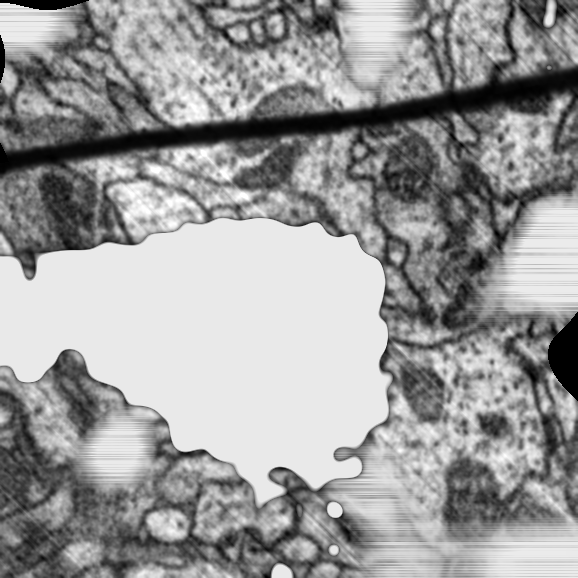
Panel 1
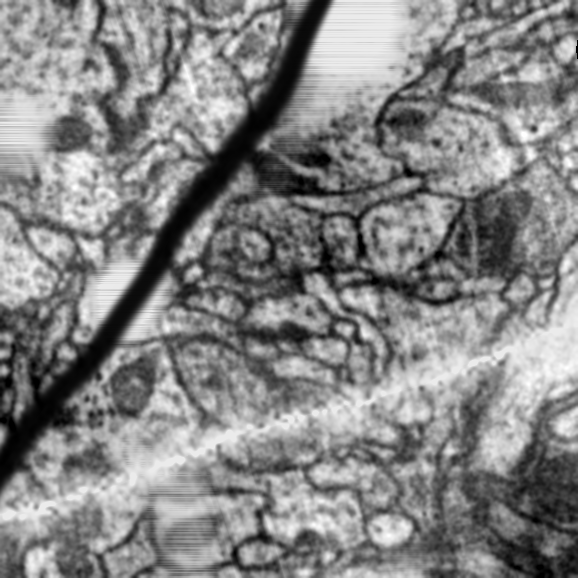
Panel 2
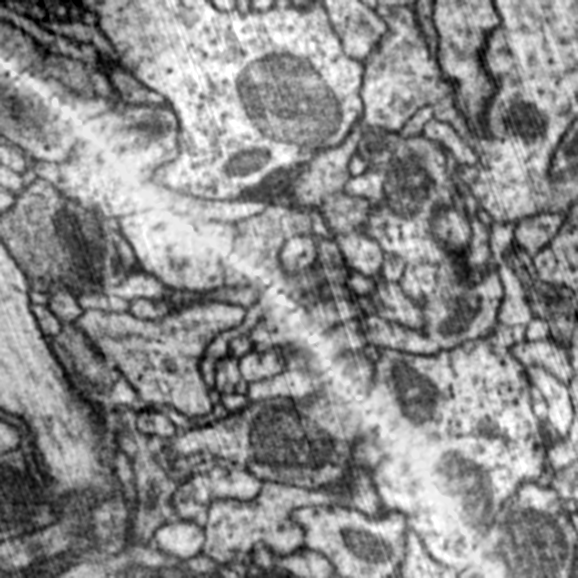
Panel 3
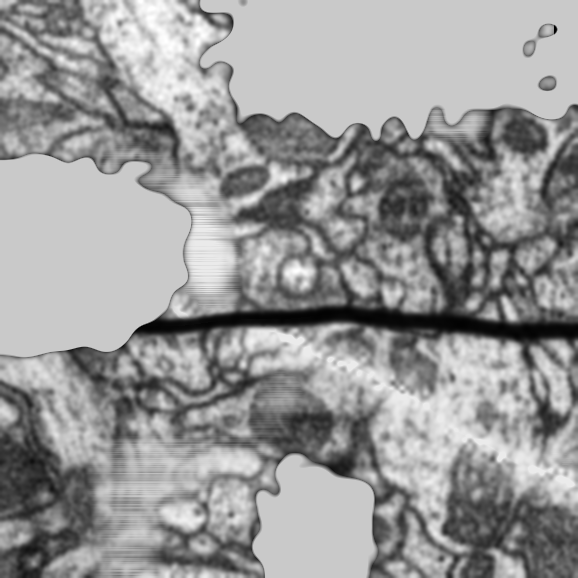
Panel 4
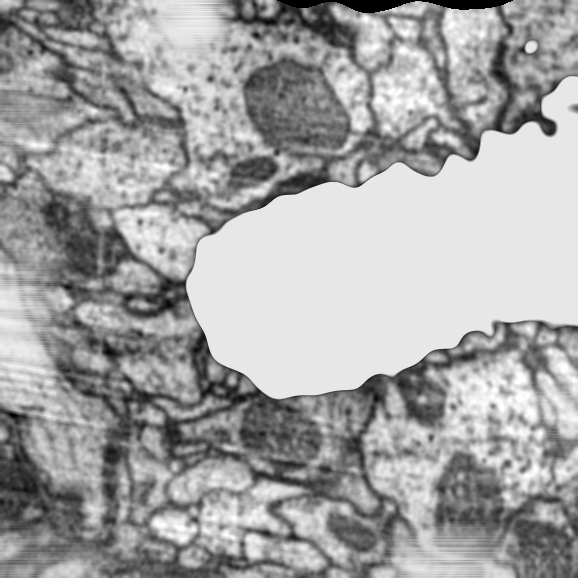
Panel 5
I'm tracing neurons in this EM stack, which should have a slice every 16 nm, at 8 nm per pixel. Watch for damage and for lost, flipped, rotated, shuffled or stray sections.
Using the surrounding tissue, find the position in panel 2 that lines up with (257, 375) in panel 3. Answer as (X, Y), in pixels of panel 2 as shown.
(328, 360)

